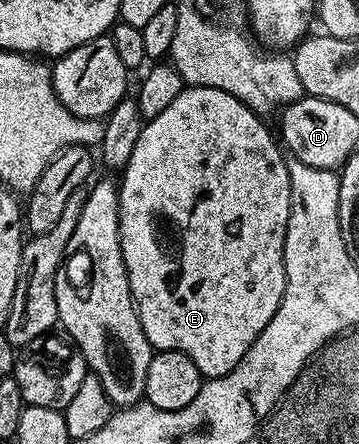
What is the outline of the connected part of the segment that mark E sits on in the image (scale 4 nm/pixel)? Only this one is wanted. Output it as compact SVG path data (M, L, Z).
M185 87L183 92L162 110L154 119L145 123L130 162L122 169L124 180L120 185L120 241L122 258L126 262L126 274L130 278L130 290L142 322L142 330L156 352L181 352L198 366L201 377L225 376L250 350L250 346L266 330L270 318L282 302L286 290L286 270L284 269L284 247L286 230L290 222L292 205L292 183L288 173L288 162L277 137L268 133L263 119L248 109L234 94L217 88Z

